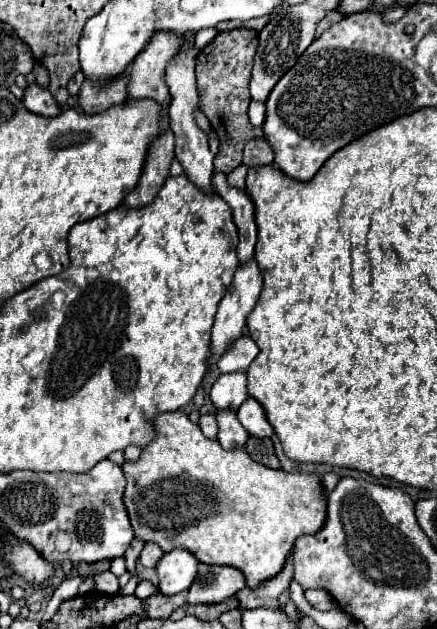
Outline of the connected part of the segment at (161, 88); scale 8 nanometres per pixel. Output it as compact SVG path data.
M155 35L155 39L143 49L143 55L137 55L135 63L129 67L127 101L153 99L159 105L169 107L171 95L163 83L163 71L179 49L179 35Z

